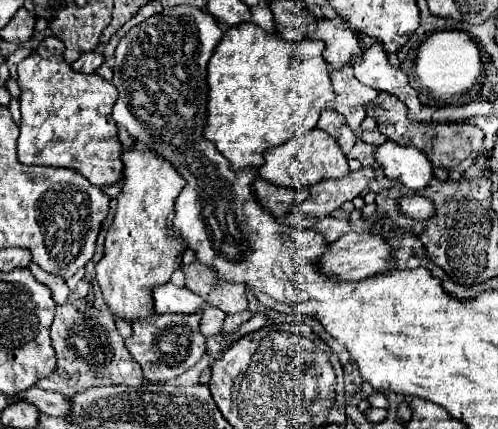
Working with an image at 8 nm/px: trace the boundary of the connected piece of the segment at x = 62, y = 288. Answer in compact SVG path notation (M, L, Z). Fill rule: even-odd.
M32 264L30 270L32 270L34 278L52 292L52 300L54 300L56 304L64 304L64 302L68 300L70 290L68 290L68 284L66 284L64 280L60 280L58 276L52 276L50 272L44 272L38 264Z

